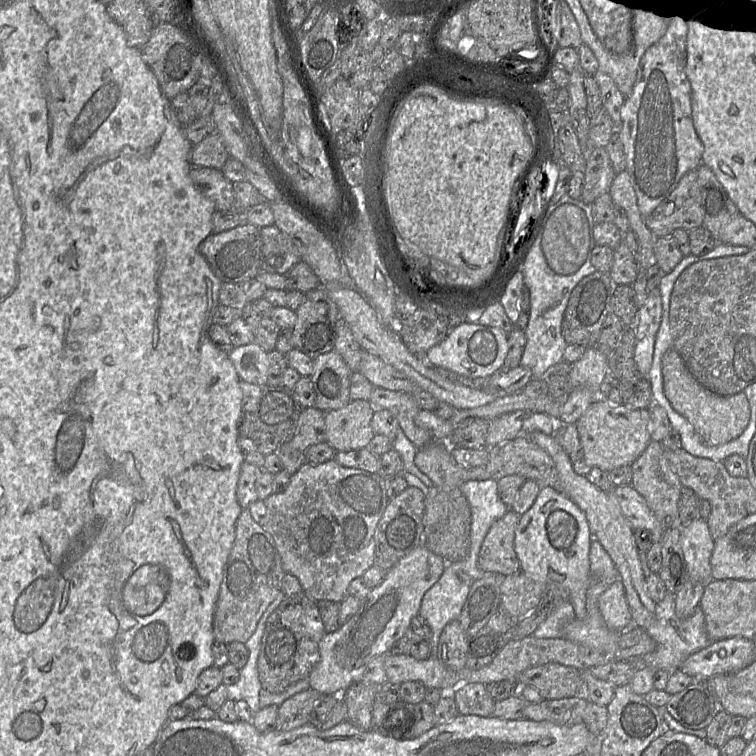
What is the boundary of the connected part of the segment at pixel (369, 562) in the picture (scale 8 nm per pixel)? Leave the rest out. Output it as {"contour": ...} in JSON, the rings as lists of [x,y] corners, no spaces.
{"contour":[[[335,460],[322,464],[305,462],[292,474],[286,490],[263,501],[268,517],[262,527],[274,540],[284,572],[299,580],[308,598],[315,602],[329,600],[341,603],[349,596],[351,581],[362,577],[374,565],[376,529],[390,501],[387,495],[389,481],[378,473],[344,467]]]}

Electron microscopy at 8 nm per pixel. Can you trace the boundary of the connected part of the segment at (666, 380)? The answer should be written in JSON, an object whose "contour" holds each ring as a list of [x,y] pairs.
{"contour":[[[671,348],[662,357],[664,394],[672,408],[694,427],[707,446],[726,444],[738,436],[750,421],[750,405],[744,392],[720,396],[702,386],[690,373],[680,354]]]}

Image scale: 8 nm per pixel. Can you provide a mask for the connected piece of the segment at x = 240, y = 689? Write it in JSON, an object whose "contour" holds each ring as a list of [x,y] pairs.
{"contour":[[[281,591],[261,616],[256,630],[248,641],[245,642],[245,646],[249,651],[249,658],[246,665],[240,669],[239,680],[235,684],[227,686],[227,698],[233,701],[245,700],[254,713],[261,709],[260,692],[262,686],[258,671],[258,657],[262,636],[269,616],[285,598],[286,594]]]}

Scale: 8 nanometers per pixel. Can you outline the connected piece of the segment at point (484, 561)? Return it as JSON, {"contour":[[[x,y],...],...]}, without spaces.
{"contour":[[[512,510],[495,521],[486,534],[478,556],[478,567],[484,573],[509,576],[521,571],[514,551],[514,539],[520,515]]]}

